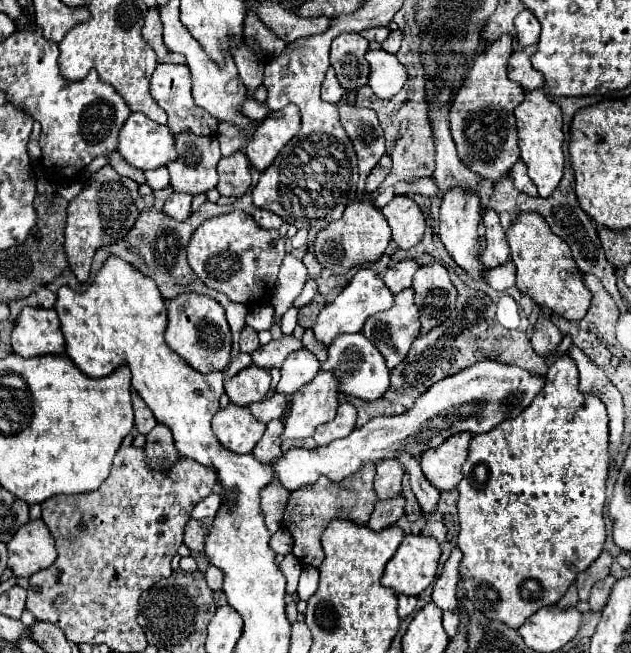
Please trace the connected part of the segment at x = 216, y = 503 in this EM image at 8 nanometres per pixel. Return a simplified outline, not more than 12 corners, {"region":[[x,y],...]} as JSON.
{"region":[[221,495],[201,499],[191,517],[213,517],[221,507]]}

